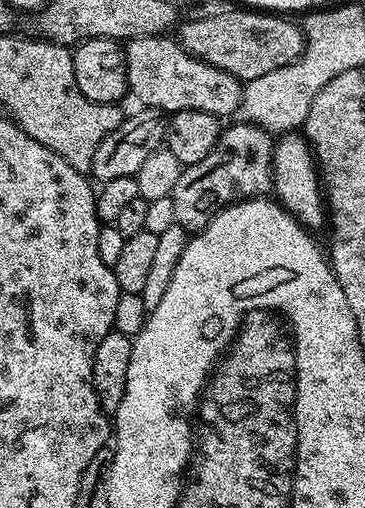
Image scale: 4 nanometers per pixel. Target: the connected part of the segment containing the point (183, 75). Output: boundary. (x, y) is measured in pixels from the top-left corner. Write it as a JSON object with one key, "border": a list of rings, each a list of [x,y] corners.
{"border":[[[170,35],[138,36],[126,41],[127,86],[130,95],[140,100],[140,105],[157,108],[164,113],[181,110],[205,110],[220,118],[234,117],[243,97],[243,84],[233,74],[217,70],[189,54],[178,39]]]}

